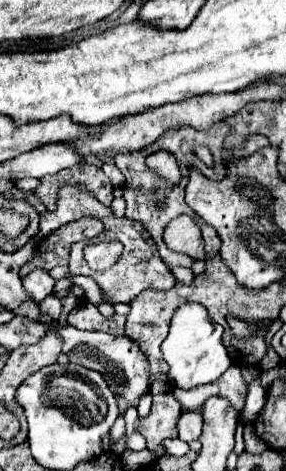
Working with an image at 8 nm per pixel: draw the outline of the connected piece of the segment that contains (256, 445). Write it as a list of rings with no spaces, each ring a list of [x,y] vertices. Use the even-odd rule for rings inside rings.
[[[251,424],[245,426],[243,438],[245,438],[245,450],[251,452],[251,454],[261,454],[263,450],[267,450],[267,444],[263,444],[263,440],[255,436],[255,430],[253,430]]]

